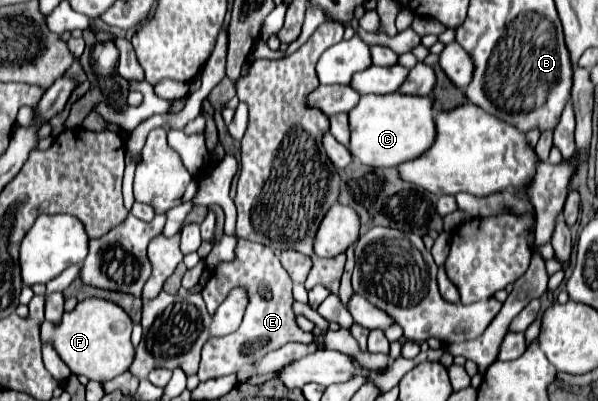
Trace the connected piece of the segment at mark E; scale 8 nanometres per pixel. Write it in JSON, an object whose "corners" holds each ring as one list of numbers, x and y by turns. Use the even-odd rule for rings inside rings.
{"corners":[[243,239,237,241,237,259,231,263,221,263,215,269,209,283,205,285,205,289,201,291,201,295,205,297,209,315,213,315,217,307,227,299,229,291,235,287,247,289,247,295,249,295,247,315,243,315,239,331,227,337,219,337,219,339,212,337,205,343,197,372,201,381,237,373,243,365,259,361,269,351,279,349,289,341,299,341,299,343,313,341,313,333,301,331,295,323,295,315,291,309,293,281,287,277,287,271,283,269,283,265,279,263,279,259,275,257,271,249,267,249,265,245,253,243,253,241,243,241]]}

